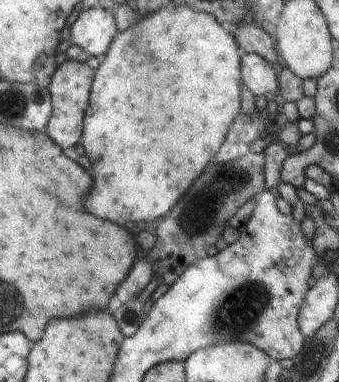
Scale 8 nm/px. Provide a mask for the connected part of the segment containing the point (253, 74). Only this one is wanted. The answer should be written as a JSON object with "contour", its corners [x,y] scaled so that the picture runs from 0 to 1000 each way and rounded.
{"contour":[[[740,136],[714,141],[711,207],[729,230],[755,254],[788,251],[794,243],[817,246],[820,199],[817,181],[764,141]]]}

